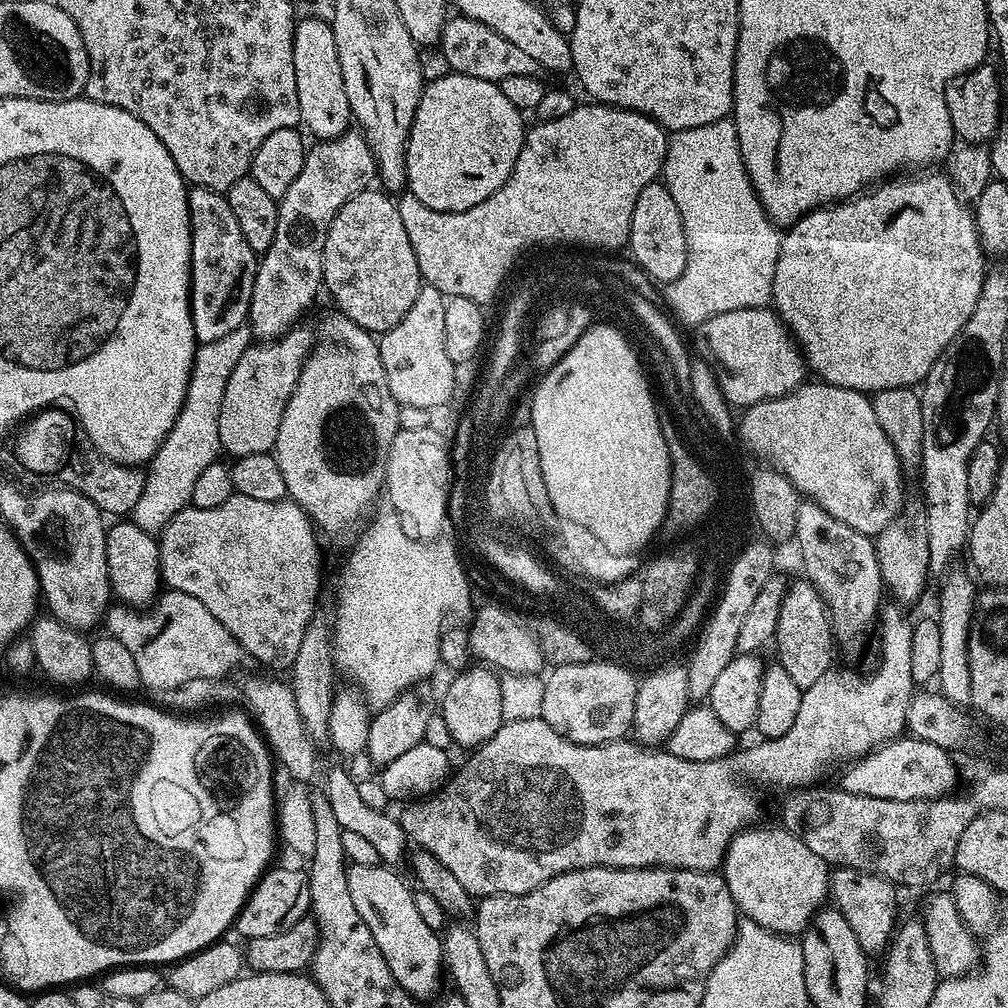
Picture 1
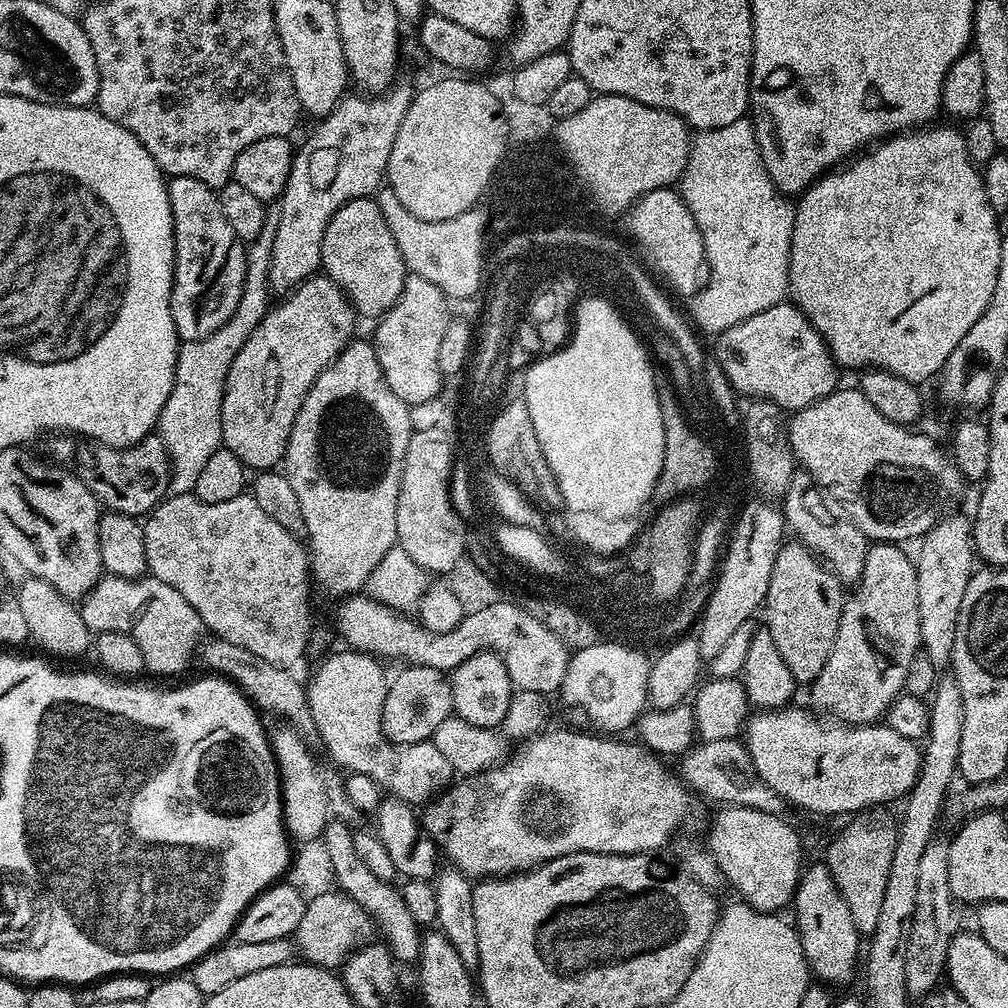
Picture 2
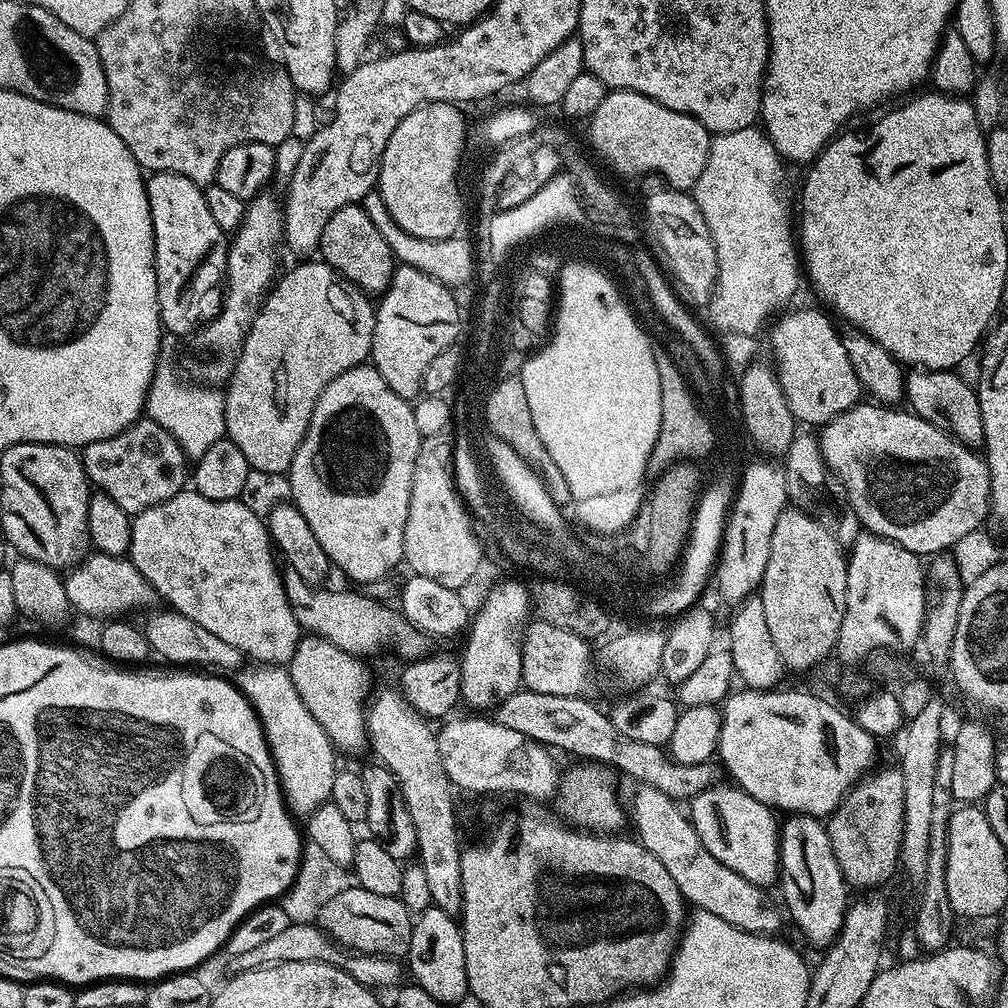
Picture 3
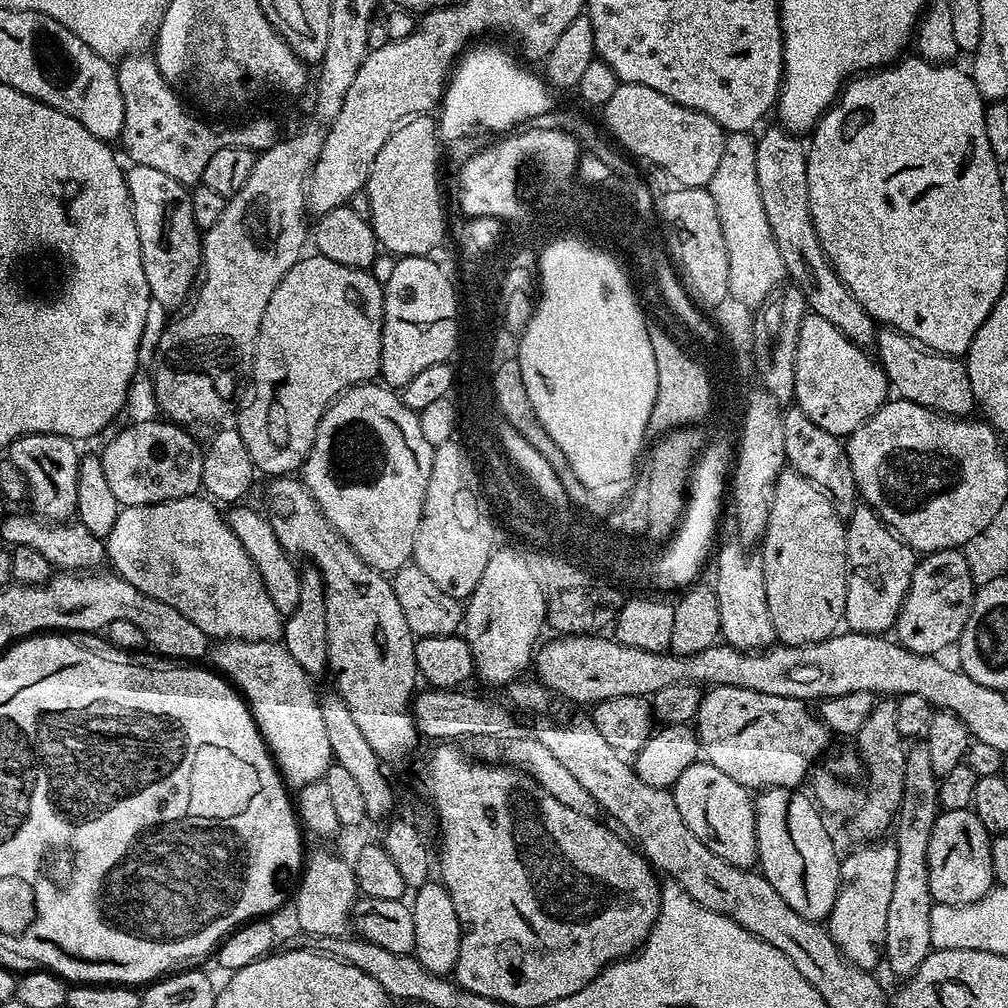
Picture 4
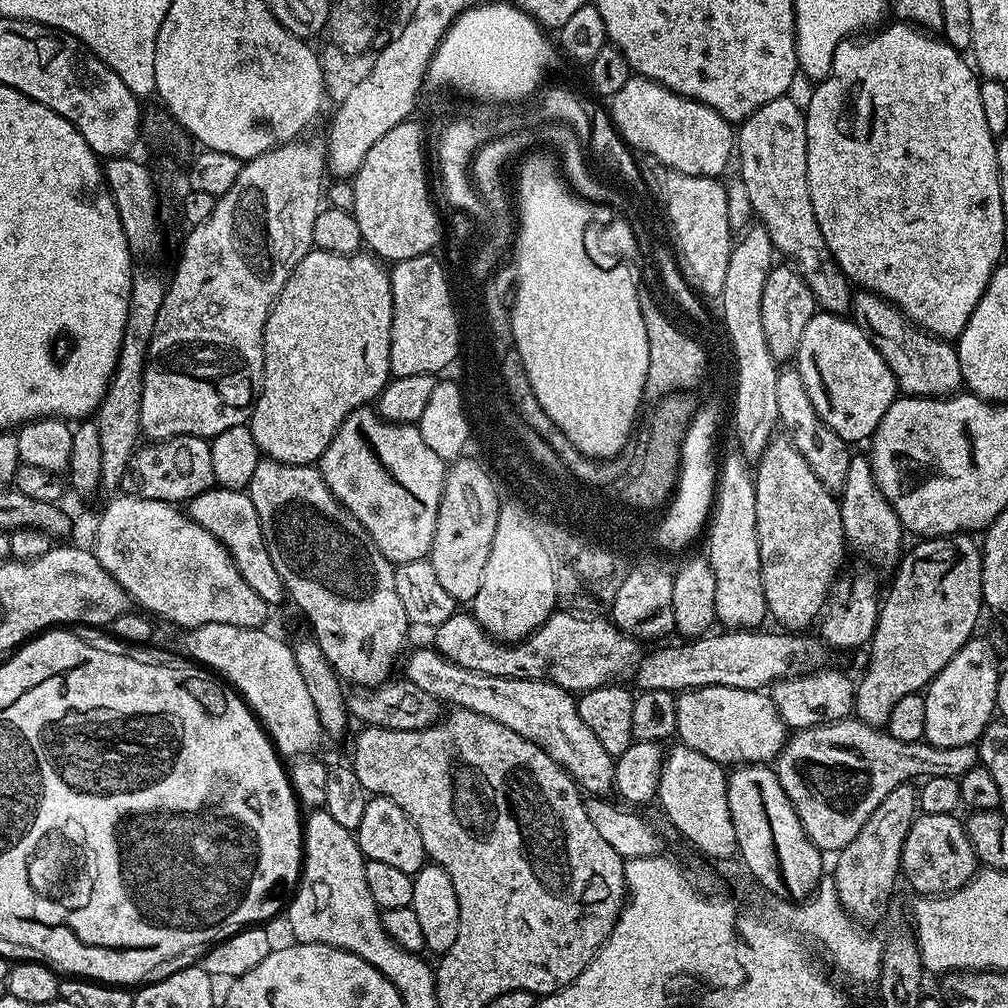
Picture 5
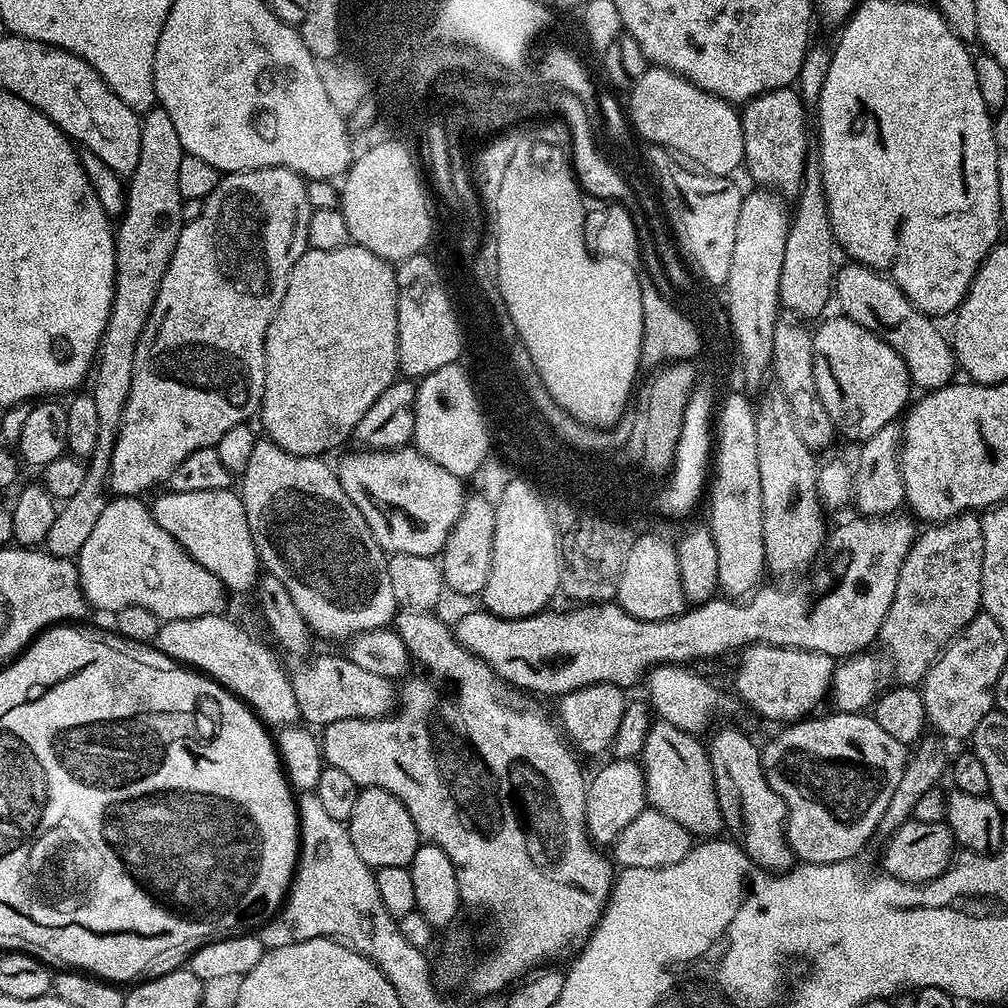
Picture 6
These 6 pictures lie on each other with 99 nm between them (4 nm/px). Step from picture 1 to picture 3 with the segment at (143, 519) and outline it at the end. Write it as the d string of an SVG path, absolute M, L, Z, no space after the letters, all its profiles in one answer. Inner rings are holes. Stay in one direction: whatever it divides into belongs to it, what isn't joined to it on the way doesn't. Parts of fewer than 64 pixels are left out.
M167 358L161 359L156 366L152 387L148 389L146 401L147 419L162 426L178 442L187 459L195 462L214 446L214 442L225 439L226 418L224 417L224 392L216 386L205 386L203 383L183 384L176 377L176 368Z

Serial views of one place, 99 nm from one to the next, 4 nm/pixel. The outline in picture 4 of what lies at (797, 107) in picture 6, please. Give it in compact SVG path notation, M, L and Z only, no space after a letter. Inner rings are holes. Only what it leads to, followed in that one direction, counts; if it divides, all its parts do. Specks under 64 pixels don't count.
M773 126L765 130L756 140L756 153L754 162L758 169L758 194L762 194L762 206L766 209L766 218L770 221L770 230L774 242L778 246L778 254L782 254L782 266L787 279L796 285L796 288L804 296L804 303L807 311L813 316L826 318L830 326L838 326L846 338L850 338L861 346L868 346L875 341L878 325L866 310L862 310L862 302L850 294L850 290L838 278L838 274L833 270L831 262L826 258L822 246L818 242L818 234L814 230L814 222L810 218L810 194L806 186L806 166L808 158L805 145L799 144L797 137L793 133L785 132L779 126Z

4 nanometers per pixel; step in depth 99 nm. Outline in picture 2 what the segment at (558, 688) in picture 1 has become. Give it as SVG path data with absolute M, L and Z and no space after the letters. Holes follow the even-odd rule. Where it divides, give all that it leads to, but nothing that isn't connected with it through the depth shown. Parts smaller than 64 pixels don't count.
M600 643L585 648L575 649L569 655L566 666L566 678L558 693L572 708L577 708L600 734L620 734L623 728L631 729L639 720L641 712L645 711L648 699L648 679L652 669L649 657L643 651L628 652L622 643Z

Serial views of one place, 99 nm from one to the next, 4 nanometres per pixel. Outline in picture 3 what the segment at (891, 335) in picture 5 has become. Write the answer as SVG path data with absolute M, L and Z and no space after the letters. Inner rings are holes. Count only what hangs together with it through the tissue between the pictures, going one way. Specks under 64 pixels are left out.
M926 368L912 370L904 377L904 395L911 411L926 422L938 426L938 430L948 432L955 440L960 440L967 448L983 449L982 410L976 397L976 388L968 385L960 377L961 373L946 368Z

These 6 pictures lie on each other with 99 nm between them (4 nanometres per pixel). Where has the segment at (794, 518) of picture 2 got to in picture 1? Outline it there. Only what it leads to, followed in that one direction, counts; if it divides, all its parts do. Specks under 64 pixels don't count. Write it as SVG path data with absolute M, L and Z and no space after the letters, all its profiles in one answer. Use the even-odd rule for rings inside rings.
M804 498L798 506L795 543L800 543L800 560L804 563L803 575L812 584L828 607L832 621L835 643L844 652L863 646L868 631L878 624L878 613L882 607L880 595L885 595L884 579L876 557L876 541L873 537L838 522L822 506Z

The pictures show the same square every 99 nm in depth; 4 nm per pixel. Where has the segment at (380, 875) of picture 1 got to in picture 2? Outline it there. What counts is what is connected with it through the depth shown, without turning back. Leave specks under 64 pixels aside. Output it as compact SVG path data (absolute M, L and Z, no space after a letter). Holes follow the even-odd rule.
M335 818L329 819L327 826L324 827L322 841L325 844L327 853L330 854L335 887L350 898L354 898L354 902L358 902L358 906L362 906L368 911L369 916L374 921L375 927L379 931L380 928L384 931L384 937L382 937L383 943L397 961L419 961L422 928L407 910L401 889L395 883L375 876L363 864L362 858L358 858L358 854L354 851L354 846L352 845L352 832L349 825Z

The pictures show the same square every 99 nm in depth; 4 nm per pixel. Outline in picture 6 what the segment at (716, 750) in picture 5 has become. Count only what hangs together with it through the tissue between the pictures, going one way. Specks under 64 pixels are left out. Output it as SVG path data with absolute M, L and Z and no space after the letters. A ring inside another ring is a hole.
M678 664L656 665L646 676L646 700L651 711L659 719L670 722L670 726L678 726L678 730L686 730L693 734L701 734L700 732L704 731L707 733L713 727L712 719L715 716L731 710L733 697L728 697L722 689L715 688L706 677L699 676L698 673L691 672L692 670L691 667Z

